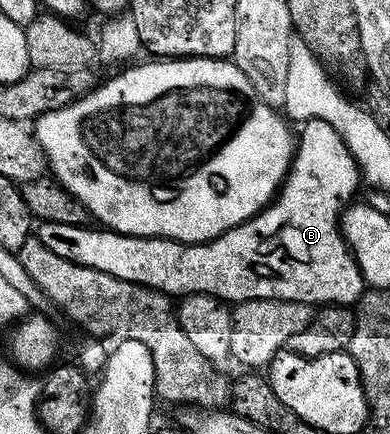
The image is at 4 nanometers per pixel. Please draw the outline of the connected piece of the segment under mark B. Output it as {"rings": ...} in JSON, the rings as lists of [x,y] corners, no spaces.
{"rings":[[[309,118],[307,122],[299,127],[298,141],[295,143],[294,153],[292,155],[292,164],[288,168],[288,175],[284,178],[284,181],[280,183],[280,188],[276,191],[275,198],[273,198],[264,209],[258,211],[254,217],[248,218],[234,228],[230,228],[224,234],[219,234],[217,238],[212,238],[209,242],[194,242],[189,244],[186,242],[176,242],[173,238],[136,238],[132,234],[117,234],[116,231],[107,228],[95,228],[96,230],[92,230],[93,227],[91,225],[75,226],[74,224],[54,224],[53,222],[40,222],[39,225],[35,227],[34,237],[42,240],[42,244],[46,244],[46,248],[50,248],[50,252],[54,256],[62,256],[62,260],[70,260],[74,264],[82,264],[86,268],[94,268],[98,272],[106,272],[110,276],[118,276],[118,280],[130,280],[139,286],[149,286],[151,290],[161,290],[169,296],[209,294],[228,304],[245,302],[246,300],[254,300],[255,298],[273,298],[274,300],[294,300],[295,302],[306,302],[309,304],[335,304],[338,306],[351,307],[353,304],[359,302],[360,297],[364,295],[366,283],[356,263],[356,257],[354,257],[352,251],[348,249],[348,244],[344,240],[342,233],[342,215],[349,203],[355,199],[352,197],[355,196],[356,189],[358,189],[358,194],[361,186],[360,169],[356,167],[354,156],[346,148],[342,136],[338,136],[338,132],[334,132],[334,128],[330,128],[330,124],[326,124],[326,120]]]}

